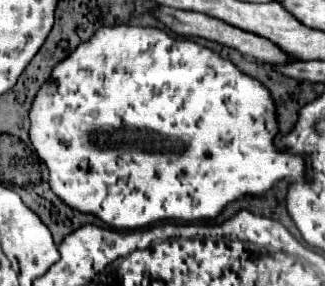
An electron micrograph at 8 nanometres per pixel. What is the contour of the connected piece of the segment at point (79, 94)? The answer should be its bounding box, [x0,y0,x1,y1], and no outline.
[29,26,305,230]

